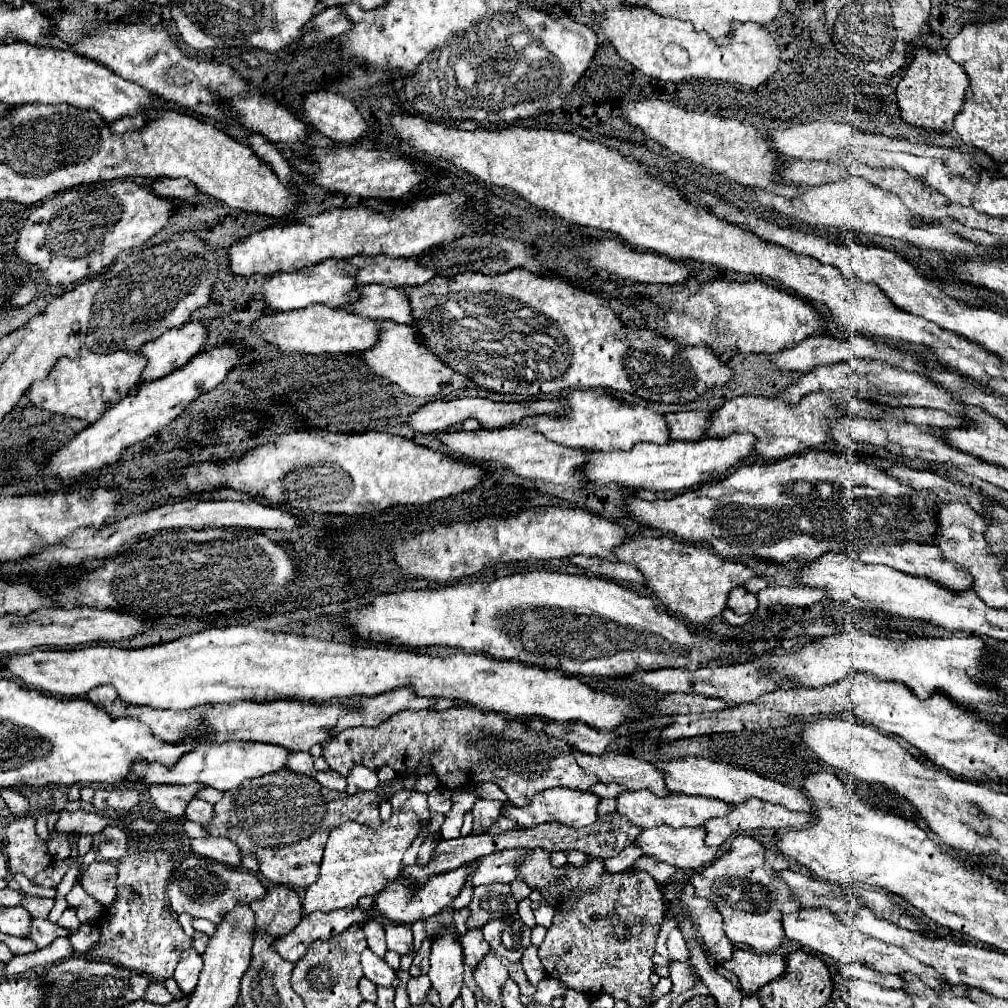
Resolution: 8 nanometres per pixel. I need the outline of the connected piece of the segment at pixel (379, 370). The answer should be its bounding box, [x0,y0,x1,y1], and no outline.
[358,322,470,396]

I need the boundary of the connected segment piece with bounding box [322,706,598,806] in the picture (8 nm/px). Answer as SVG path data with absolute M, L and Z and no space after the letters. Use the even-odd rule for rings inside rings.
M454 706L442 712L418 710L414 712L414 726L412 712L406 710L376 728L348 728L322 744L324 760L342 776L356 764L372 770L388 764L400 776L416 776L416 770L428 764L442 786L458 788L464 784L474 786L474 782L496 782L514 806L526 806L536 792L546 788L566 786L586 790L596 784L598 778L584 774L570 750L572 746L558 738L548 738L544 732L528 730L518 720L508 720L496 712L482 712L474 706ZM462 764L466 764L466 772Z

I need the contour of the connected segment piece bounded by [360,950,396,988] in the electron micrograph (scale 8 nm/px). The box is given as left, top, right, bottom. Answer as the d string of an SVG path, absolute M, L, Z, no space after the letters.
M364 950L362 956L360 956L360 962L362 962L362 968L364 968L364 976L374 982L376 986L390 986L396 972L382 960L378 958L374 952L370 950Z

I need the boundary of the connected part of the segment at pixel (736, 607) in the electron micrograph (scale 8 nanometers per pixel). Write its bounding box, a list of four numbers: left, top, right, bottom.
[728,588,758,614]

